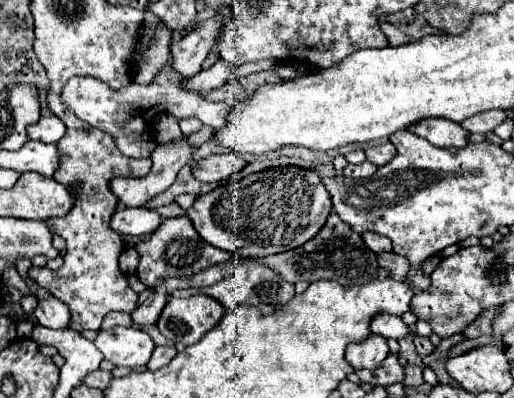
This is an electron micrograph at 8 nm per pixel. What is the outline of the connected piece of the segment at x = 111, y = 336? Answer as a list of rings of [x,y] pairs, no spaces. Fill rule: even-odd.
[[[114,326],[110,330],[98,330],[94,346],[114,366],[128,366],[128,368],[148,364],[154,350],[154,342],[138,326],[130,328]]]

